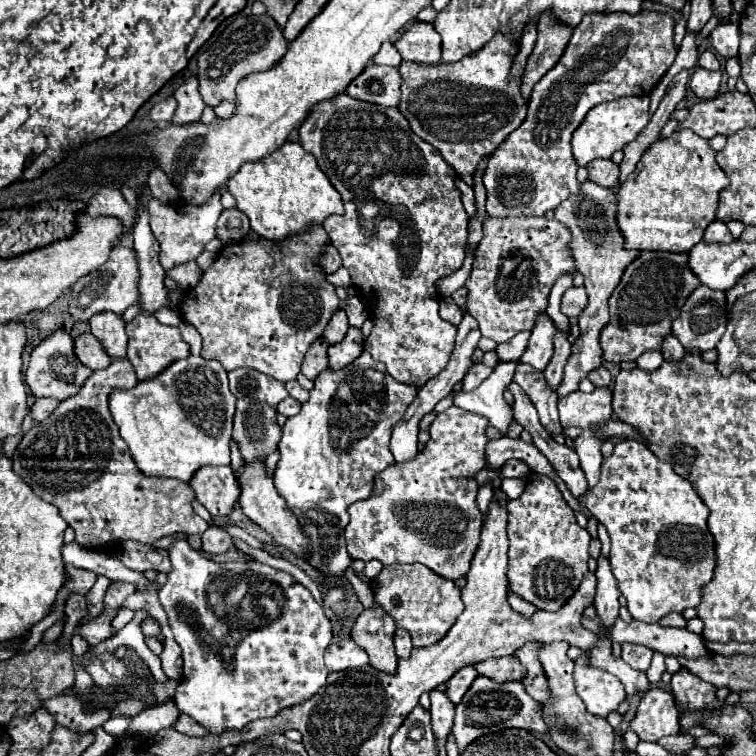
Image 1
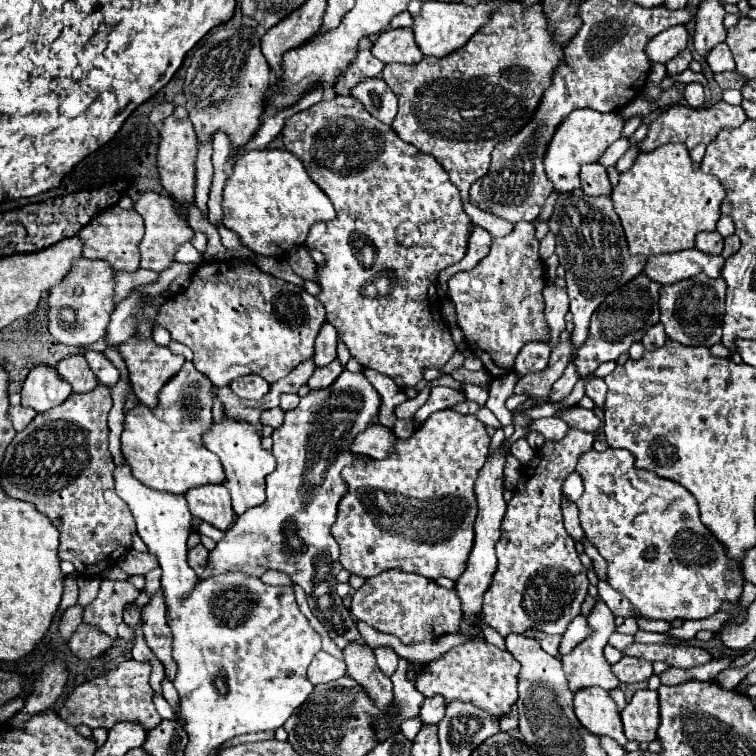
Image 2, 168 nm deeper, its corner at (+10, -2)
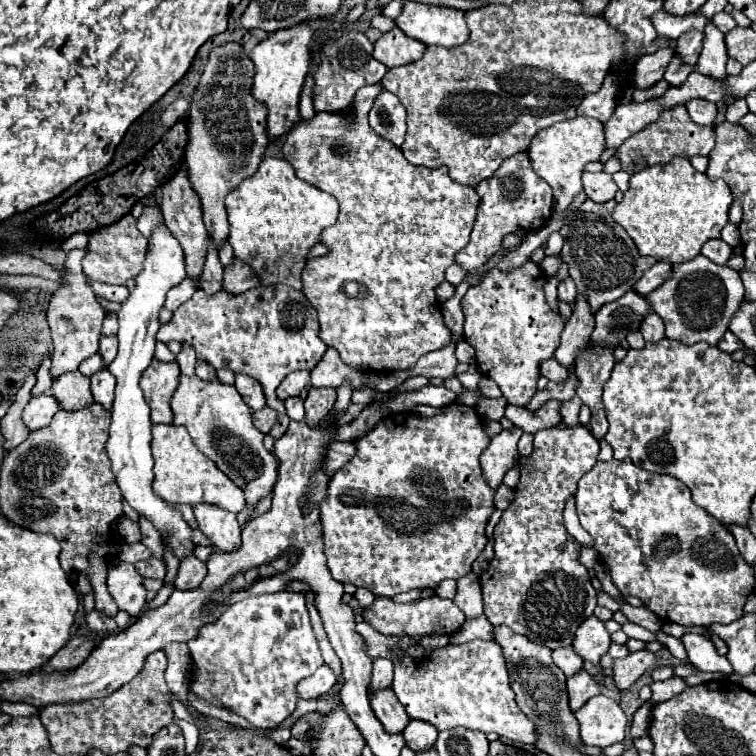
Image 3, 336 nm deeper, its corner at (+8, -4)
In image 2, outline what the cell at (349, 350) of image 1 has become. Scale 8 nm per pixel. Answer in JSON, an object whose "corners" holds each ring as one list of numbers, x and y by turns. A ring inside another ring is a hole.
{"corners":[[335,360,335,362,331,362,331,364,325,366,325,368,317,368,317,370,313,372,313,376,309,378,307,386,309,386,311,390,329,388,329,384,333,384,333,380,335,380,339,374,341,374,341,364,339,364,339,360]]}

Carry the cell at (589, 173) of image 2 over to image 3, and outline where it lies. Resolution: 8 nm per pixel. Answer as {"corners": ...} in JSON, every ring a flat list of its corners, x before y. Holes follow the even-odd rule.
{"corners":[[583,172,583,190,589,200,603,204,615,196,617,184,613,182,613,176,607,172,599,172,599,174]]}

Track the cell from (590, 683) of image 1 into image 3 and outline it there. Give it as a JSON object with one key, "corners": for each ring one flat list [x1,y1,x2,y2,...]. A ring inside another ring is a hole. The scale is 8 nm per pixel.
{"corners":[[597,694,575,712,575,718,579,720,581,738,587,746,607,748,625,738,627,716,613,698]]}

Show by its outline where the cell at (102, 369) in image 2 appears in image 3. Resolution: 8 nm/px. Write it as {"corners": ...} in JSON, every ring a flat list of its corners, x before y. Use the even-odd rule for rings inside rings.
{"corners":[[103,368,99,372,95,372,91,376,91,392,93,392,93,398,105,406,107,410,111,410,111,402,113,402,113,390,115,390,115,376]]}

